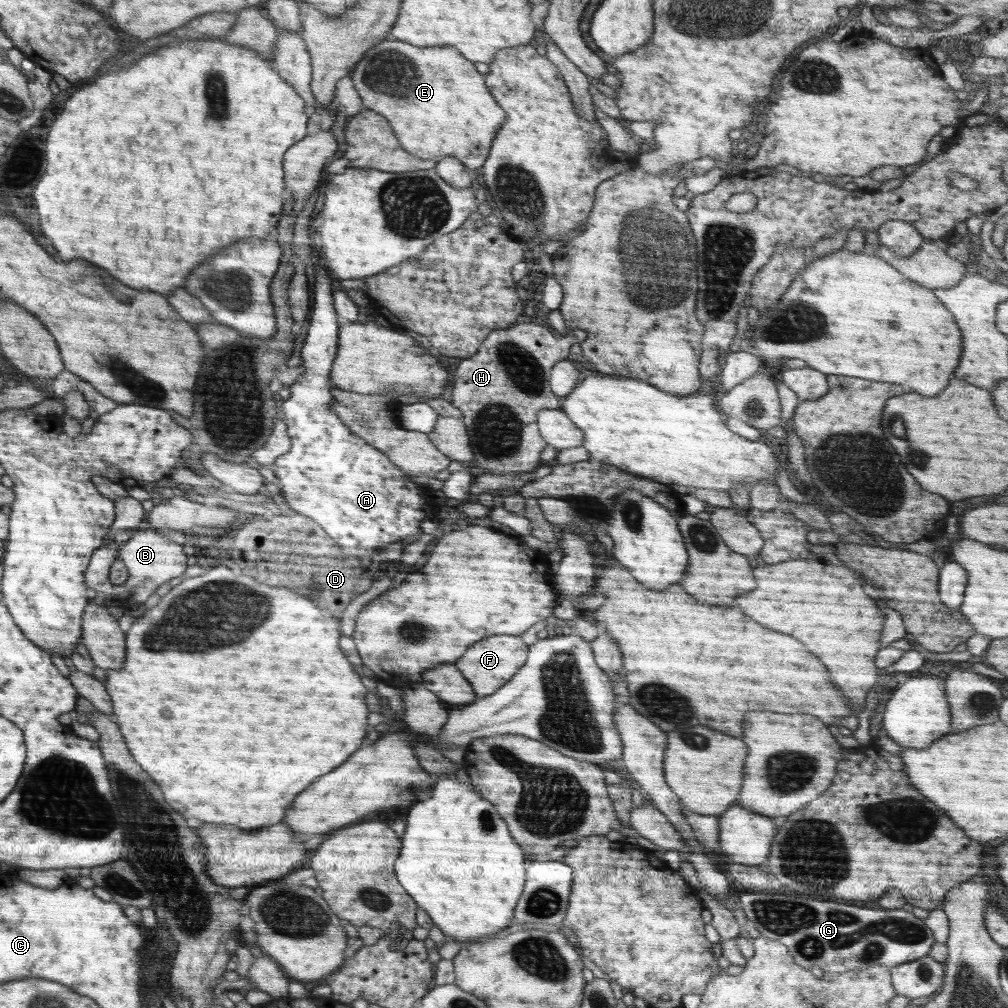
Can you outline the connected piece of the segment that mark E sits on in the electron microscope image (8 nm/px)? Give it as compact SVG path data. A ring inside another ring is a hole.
M386 40L369 48L352 70L351 78L363 106L381 114L390 123L401 148L421 158L438 162L447 156L457 158L466 168L476 170L488 158L494 134L500 130L506 112L492 98L484 76L477 72L474 63L450 46L420 48L408 42Z

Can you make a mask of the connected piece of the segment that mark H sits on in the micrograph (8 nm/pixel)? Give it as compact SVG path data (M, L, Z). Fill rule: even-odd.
M517 323L491 332L478 347L476 354L462 359L452 376L450 402L463 414L473 460L491 473L508 474L533 471L540 464L540 453L547 446L537 423L541 410L558 410L561 398L552 391L549 383L552 367L556 362L571 358L570 346L578 342L576 336L558 336L551 328L536 323Z

